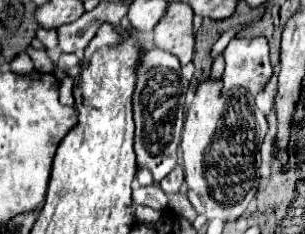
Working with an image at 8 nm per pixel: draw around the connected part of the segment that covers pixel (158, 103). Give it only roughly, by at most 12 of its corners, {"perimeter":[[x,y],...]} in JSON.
{"perimeter":[[144,50],[136,68],[136,162],[154,182],[178,160],[184,126],[174,54]]}

